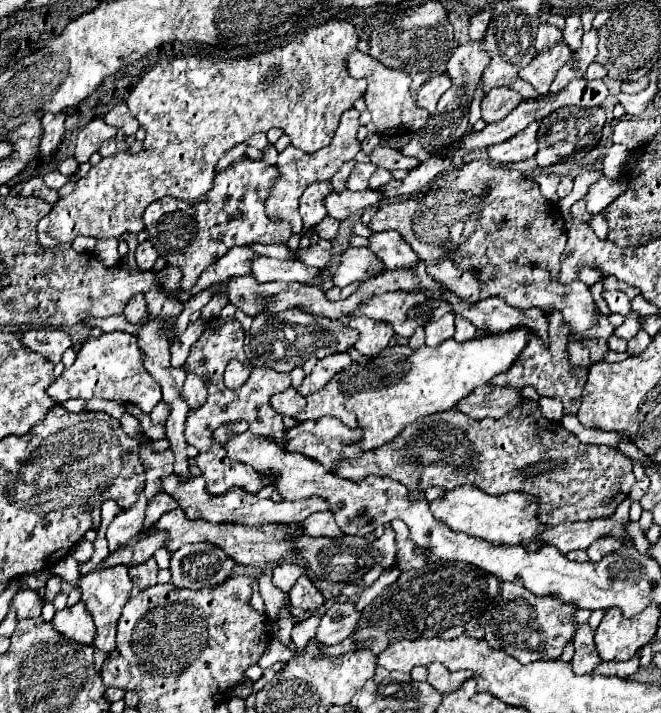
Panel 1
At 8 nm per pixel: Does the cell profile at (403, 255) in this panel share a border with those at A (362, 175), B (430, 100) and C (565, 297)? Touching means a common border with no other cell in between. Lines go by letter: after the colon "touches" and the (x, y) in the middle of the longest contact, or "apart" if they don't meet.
A: apart
B: apart
C: touches (403, 238)

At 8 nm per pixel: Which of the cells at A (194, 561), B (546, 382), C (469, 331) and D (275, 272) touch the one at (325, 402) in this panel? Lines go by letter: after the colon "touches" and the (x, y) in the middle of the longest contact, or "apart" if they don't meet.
A: apart
B: touches (514, 360)
C: touches (461, 341)
D: apart

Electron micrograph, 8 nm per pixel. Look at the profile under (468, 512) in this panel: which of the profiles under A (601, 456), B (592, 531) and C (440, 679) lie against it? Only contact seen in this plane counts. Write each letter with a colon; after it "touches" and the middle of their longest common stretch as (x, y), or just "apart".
A: touches (504, 493)
B: touches (534, 536)
C: apart

